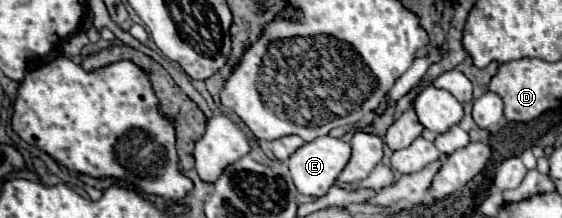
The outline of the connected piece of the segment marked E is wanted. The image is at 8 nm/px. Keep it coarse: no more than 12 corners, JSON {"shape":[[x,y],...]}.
{"shape":[[332,136],[304,144],[288,158],[300,194],[320,198],[350,158]]}

